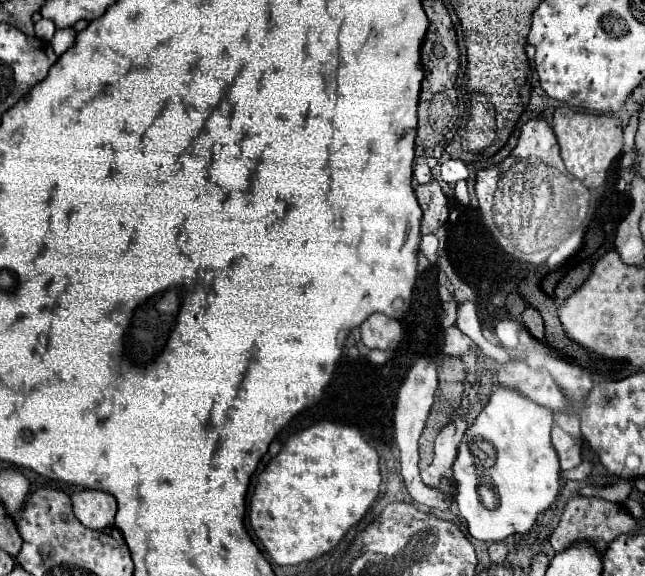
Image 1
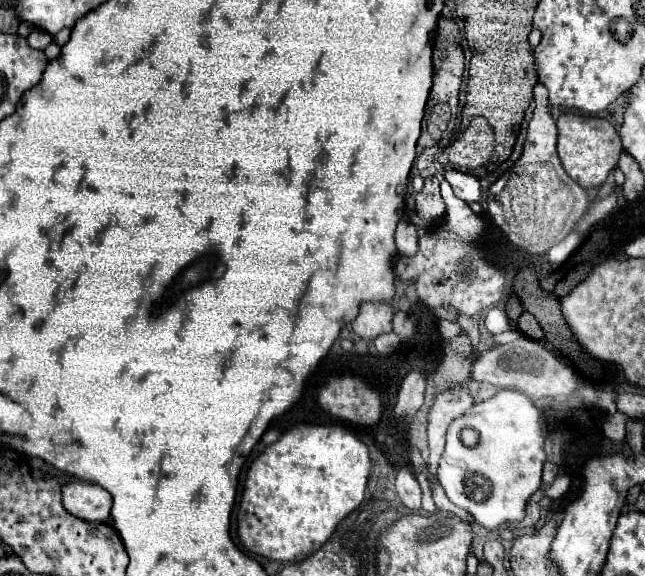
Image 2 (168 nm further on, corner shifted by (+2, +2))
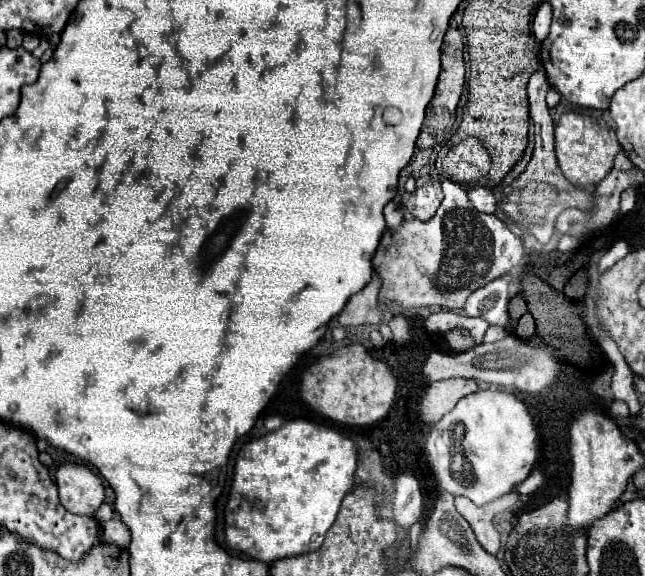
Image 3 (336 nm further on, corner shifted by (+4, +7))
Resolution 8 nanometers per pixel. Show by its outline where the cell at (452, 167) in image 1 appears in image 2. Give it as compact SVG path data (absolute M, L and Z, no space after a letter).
M446 169L444 179L452 185L454 193L462 199L462 201L480 201L482 199L482 191L480 191L480 183L474 175L468 173L460 173L456 169Z

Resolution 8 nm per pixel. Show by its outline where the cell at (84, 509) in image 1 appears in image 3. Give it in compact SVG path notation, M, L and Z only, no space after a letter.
M66 462L56 470L56 486L60 502L72 514L92 516L104 502L102 480L84 464Z

